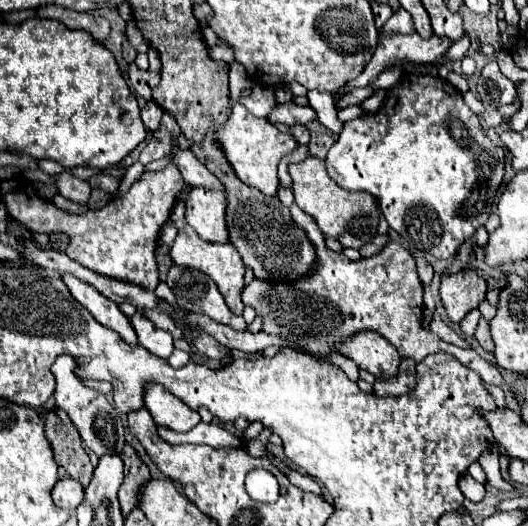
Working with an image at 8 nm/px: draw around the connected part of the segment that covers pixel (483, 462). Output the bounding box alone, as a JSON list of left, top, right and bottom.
[478,450,512,490]

